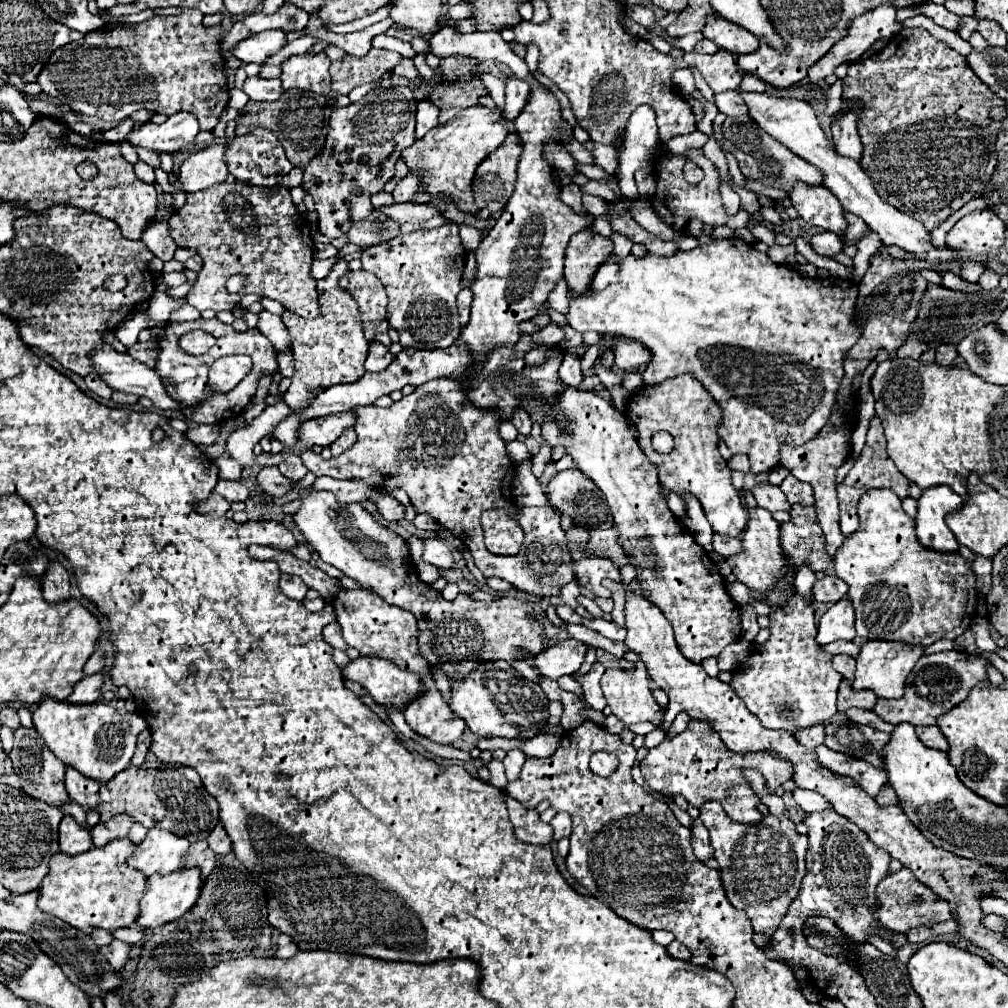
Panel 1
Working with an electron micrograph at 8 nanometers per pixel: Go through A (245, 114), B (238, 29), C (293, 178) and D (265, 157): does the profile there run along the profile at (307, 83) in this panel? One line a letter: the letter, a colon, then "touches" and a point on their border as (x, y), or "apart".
A: touches (307, 90)
B: apart
C: apart
D: apart

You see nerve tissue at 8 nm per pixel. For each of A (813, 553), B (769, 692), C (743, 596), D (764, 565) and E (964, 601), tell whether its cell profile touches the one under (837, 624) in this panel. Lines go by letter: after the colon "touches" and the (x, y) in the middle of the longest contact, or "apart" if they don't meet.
A: apart
B: touches (816, 635)
C: apart
D: apart
E: touches (854, 614)

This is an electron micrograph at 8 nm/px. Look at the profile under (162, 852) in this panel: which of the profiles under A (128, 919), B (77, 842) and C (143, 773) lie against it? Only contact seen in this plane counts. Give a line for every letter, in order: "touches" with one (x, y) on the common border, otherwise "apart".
A: touches (134, 867)
B: apart
C: touches (172, 833)

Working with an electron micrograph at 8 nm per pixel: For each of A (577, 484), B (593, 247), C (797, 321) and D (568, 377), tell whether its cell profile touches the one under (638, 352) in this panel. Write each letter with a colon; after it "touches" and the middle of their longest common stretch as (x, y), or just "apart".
A: apart
B: apart
C: touches (642, 344)
D: apart

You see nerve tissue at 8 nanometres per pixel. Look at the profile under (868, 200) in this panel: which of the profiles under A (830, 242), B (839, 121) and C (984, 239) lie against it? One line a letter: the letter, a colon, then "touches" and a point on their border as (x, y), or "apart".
A: apart
B: touches (844, 155)
C: touches (953, 248)

